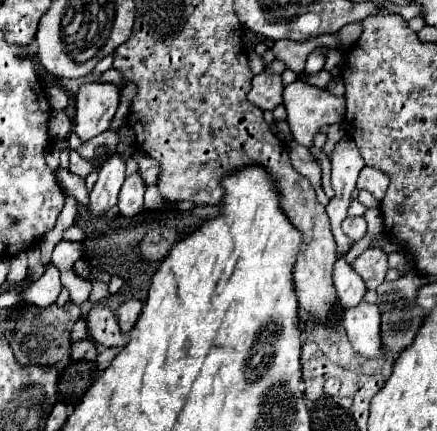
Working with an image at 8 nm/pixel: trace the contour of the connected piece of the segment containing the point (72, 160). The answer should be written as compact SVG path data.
M69 151L69 171L75 173L75 175L81 175L81 177L87 177L91 173L93 165L85 159L81 159L77 155L77 151Z

